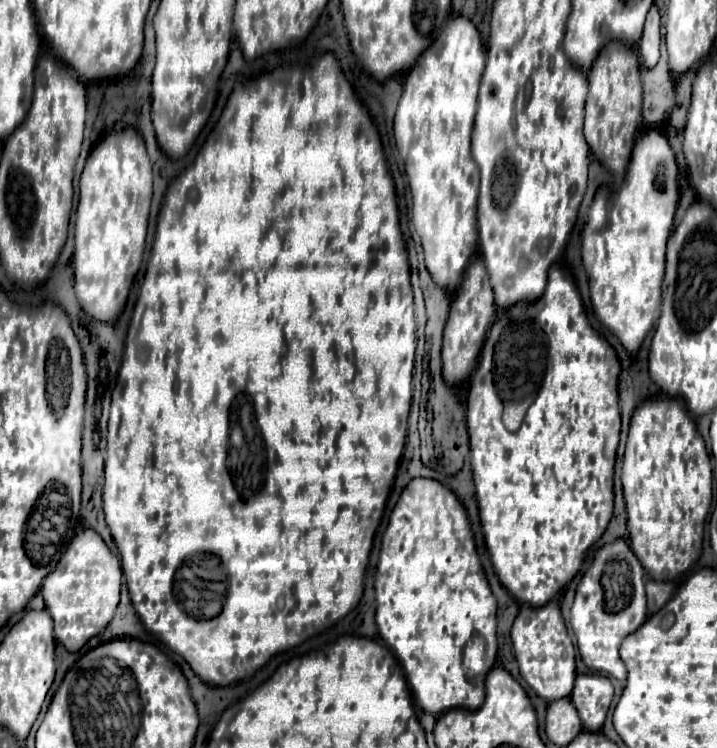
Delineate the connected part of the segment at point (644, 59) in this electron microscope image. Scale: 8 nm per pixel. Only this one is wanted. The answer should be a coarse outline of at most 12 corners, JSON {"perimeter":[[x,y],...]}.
{"perimeter":[[652,4],[642,38],[640,62],[654,68],[660,56],[660,10]]}

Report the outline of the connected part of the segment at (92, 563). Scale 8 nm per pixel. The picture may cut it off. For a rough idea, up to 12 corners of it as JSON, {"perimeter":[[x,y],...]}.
{"perimeter":[[80,530],[42,582],[54,636],[80,650],[112,620],[122,566]]}

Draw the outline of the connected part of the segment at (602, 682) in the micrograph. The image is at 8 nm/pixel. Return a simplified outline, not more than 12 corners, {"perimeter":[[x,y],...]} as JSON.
{"perimeter":[[576,676],[570,698],[584,730],[602,730],[614,686],[606,676]]}

